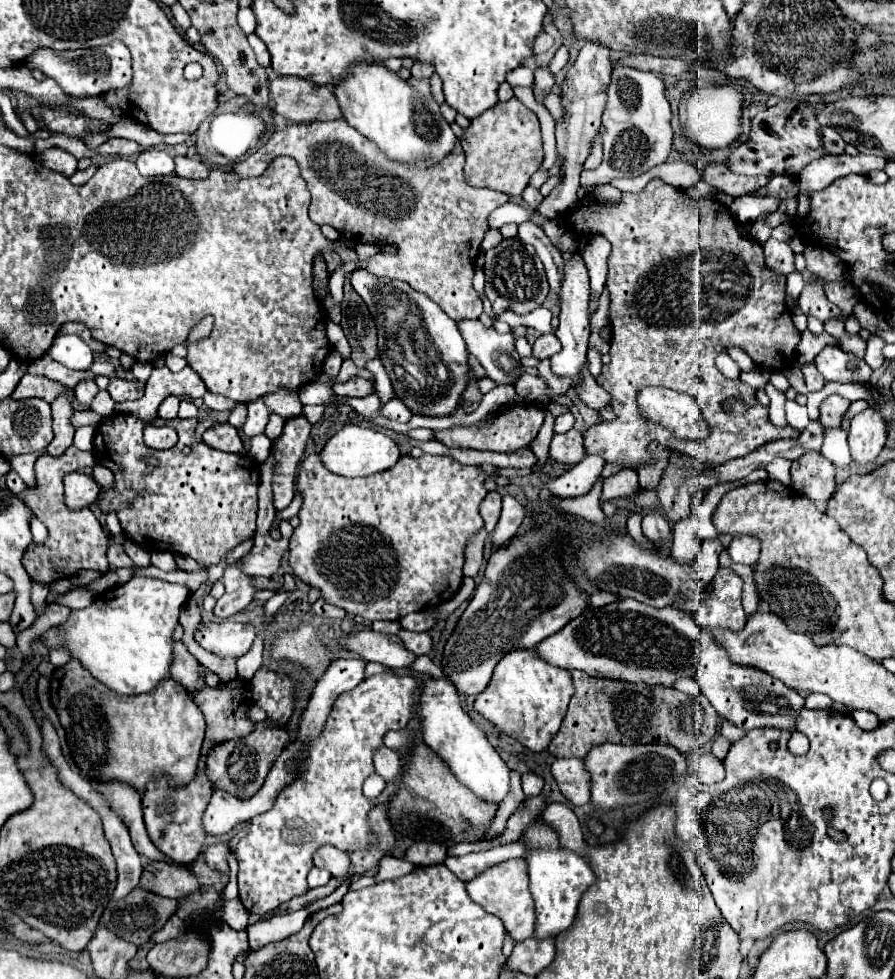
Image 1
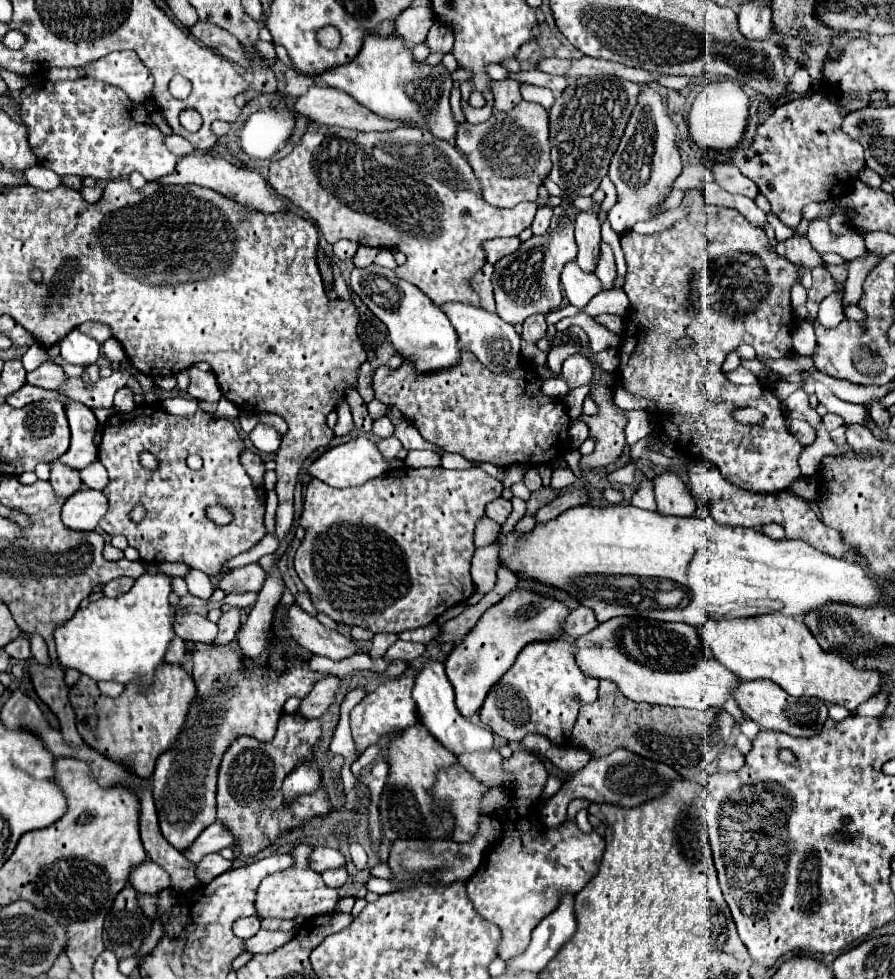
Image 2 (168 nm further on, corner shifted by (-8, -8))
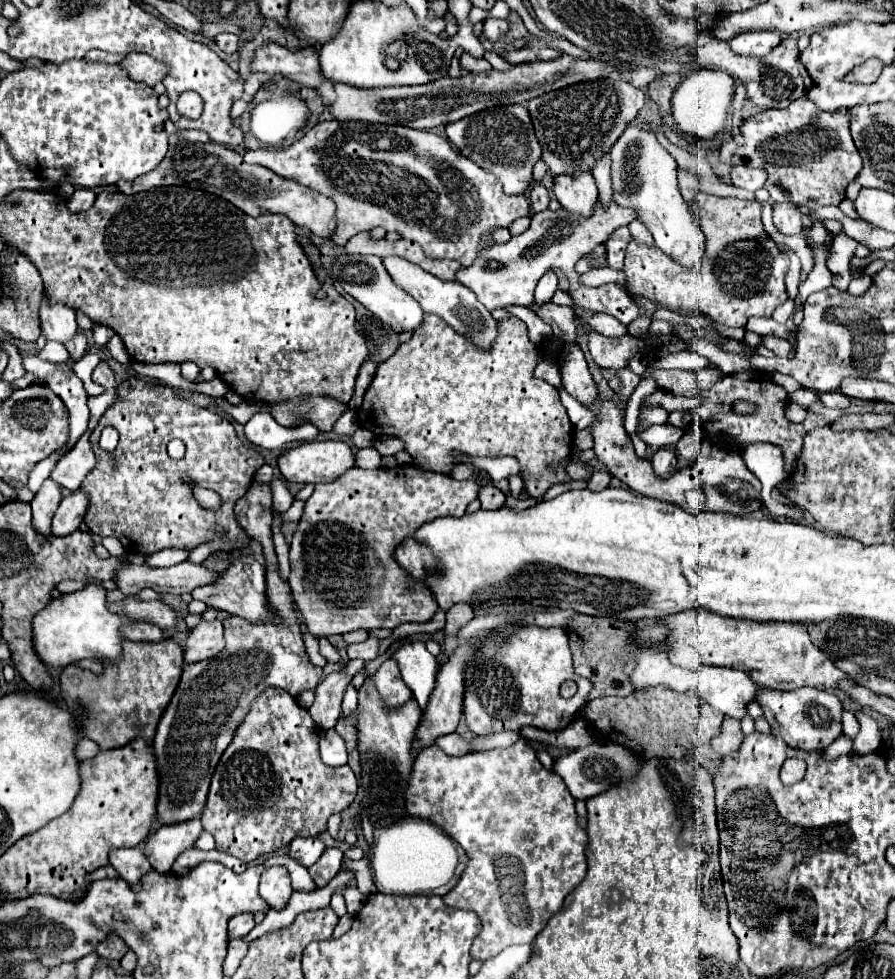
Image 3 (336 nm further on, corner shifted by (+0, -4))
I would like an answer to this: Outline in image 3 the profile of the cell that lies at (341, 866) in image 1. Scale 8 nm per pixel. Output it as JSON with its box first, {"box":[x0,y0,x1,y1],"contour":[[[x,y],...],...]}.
{"box":[289,837,325,867],"contour":[[[297,837],[289,845],[289,855],[303,867],[311,867],[325,851],[323,841],[317,837]]]}

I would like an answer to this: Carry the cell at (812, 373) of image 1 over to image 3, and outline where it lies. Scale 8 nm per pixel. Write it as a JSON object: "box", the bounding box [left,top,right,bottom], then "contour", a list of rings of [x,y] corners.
{"box":[785,401,807,423],"contour":[[[789,401],[785,409],[785,416],[793,423],[803,423],[807,411],[793,401]]]}

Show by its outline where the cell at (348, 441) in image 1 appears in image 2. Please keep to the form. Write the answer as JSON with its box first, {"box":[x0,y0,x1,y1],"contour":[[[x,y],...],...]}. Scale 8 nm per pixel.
{"box":[307,437,403,487],"contour":[[[357,437],[357,439],[351,439],[349,443],[327,449],[317,461],[313,461],[307,467],[307,473],[313,479],[319,479],[331,487],[355,487],[355,485],[363,485],[363,481],[369,481],[371,477],[379,477],[379,475],[387,473],[389,469],[401,467],[401,465],[403,465],[403,461],[397,461],[397,459],[387,463],[381,457],[381,453],[373,441],[369,441],[367,437]]]}

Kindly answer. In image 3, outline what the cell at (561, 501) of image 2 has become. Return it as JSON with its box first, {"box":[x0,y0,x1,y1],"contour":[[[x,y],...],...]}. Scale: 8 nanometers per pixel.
{"box":[587,471,611,491],"contour":[[[597,471],[597,473],[591,475],[591,479],[587,483],[587,489],[589,491],[601,491],[609,485],[609,481],[611,481],[611,475],[607,471]]]}

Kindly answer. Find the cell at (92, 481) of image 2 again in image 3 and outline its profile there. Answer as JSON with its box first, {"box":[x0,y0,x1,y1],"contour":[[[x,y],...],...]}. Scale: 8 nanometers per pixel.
{"box":[51,431,95,489],"contour":[[[85,431],[77,441],[77,445],[53,469],[51,479],[55,479],[61,487],[79,489],[83,479],[95,469],[95,453],[89,437],[91,431]]]}

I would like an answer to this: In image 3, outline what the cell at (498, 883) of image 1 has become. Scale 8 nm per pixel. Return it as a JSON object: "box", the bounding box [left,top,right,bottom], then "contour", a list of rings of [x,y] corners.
{"box":[405,737,589,959],"contour":[[[519,737],[517,743],[513,743],[511,747],[507,749],[491,749],[491,751],[477,751],[477,753],[467,753],[463,757],[449,757],[445,755],[439,747],[431,745],[427,749],[423,749],[421,753],[417,753],[415,757],[415,769],[411,773],[411,781],[409,781],[409,789],[407,789],[407,795],[405,795],[405,807],[407,807],[407,813],[411,813],[413,817],[419,817],[419,819],[425,819],[425,821],[431,821],[435,825],[439,825],[451,839],[455,839],[467,853],[467,867],[463,871],[463,875],[459,877],[457,885],[443,897],[443,901],[449,905],[449,907],[455,907],[455,909],[467,909],[467,911],[473,911],[479,915],[481,923],[483,923],[483,929],[479,933],[479,937],[475,939],[473,943],[473,949],[471,949],[471,955],[475,959],[489,959],[489,957],[495,957],[499,951],[503,951],[505,947],[509,945],[515,945],[515,943],[531,943],[535,939],[535,935],[547,925],[549,917],[555,915],[561,907],[563,907],[563,901],[565,897],[585,879],[585,873],[587,873],[587,857],[585,857],[585,851],[587,851],[587,843],[589,843],[589,837],[587,837],[587,831],[579,827],[577,823],[577,813],[575,813],[575,799],[571,797],[569,789],[563,785],[563,781],[557,777],[557,773],[551,773],[547,771],[535,751],[531,749],[531,745]]]}

